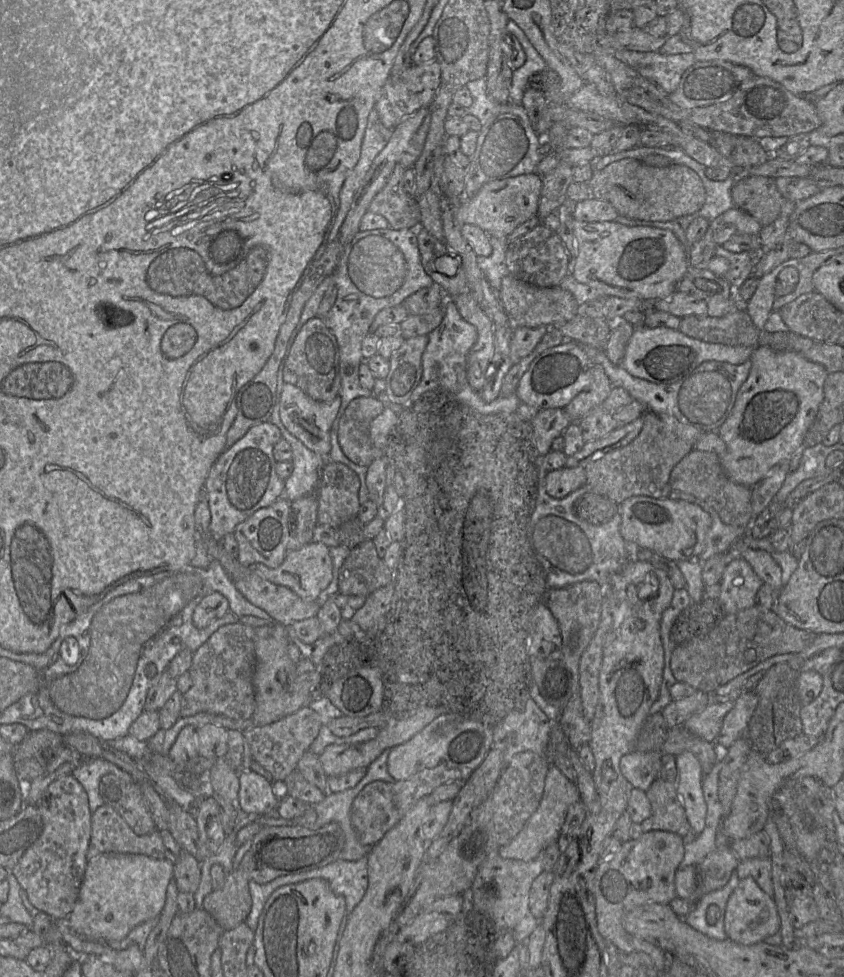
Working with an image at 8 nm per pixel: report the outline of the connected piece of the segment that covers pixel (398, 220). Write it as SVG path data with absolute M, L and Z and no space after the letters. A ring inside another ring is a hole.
M396 165L385 186L372 199L368 211L383 216L392 229L418 228L417 200L402 186L405 167Z

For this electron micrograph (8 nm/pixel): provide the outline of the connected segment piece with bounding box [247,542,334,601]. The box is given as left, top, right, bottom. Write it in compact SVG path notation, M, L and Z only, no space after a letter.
M311 542L298 550L289 551L283 563L277 568L269 568L263 564L253 564L247 567L271 583L289 588L305 601L324 599L325 590L334 577L334 564L330 549L320 542Z

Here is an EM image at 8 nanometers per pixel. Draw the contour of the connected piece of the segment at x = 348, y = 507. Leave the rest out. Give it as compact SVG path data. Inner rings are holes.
M327 461L317 490L319 524L337 528L357 517L359 489L360 479L352 469L339 462Z

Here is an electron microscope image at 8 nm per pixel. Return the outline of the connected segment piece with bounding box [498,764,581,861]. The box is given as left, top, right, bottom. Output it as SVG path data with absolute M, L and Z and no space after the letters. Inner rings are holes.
M551 764L546 777L545 790L539 807L528 819L522 830L507 845L498 849L504 859L531 861L546 847L556 842L561 834L569 808L581 800L577 786L562 771Z

